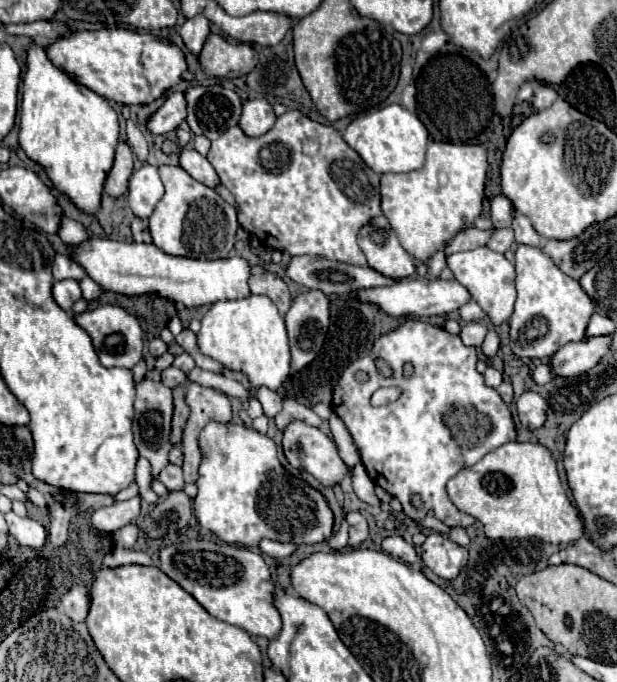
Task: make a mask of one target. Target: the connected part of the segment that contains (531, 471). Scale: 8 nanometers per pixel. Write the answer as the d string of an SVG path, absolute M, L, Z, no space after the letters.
M504 443L476 465L456 473L446 483L446 491L462 513L482 523L488 539L536 537L546 543L562 545L586 537L586 523L560 483L556 459L552 451L540 443Z

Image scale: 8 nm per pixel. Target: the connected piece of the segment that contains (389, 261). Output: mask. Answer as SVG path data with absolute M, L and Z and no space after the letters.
M384 215L370 219L358 233L358 245L368 265L386 277L408 277L414 273L414 257L404 251Z

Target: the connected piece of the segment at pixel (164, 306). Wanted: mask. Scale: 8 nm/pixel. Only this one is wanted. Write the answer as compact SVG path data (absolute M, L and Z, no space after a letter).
M102 291L102 295L96 299L96 302L89 304L88 309L94 309L100 305L120 305L124 309L128 309L128 313L136 315L136 317L144 317L148 323L148 329L152 331L152 335L156 335L158 331L158 323L162 325L162 321L166 321L174 311L174 303L164 299L164 297L156 297L154 293L148 295L120 295L120 293L112 293L112 291Z

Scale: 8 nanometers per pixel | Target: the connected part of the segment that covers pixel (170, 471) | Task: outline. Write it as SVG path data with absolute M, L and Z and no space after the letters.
M168 463L168 465L160 471L160 475L158 475L156 479L160 479L160 481L168 487L168 491L176 491L176 489L182 489L182 487L184 487L182 467L178 467L178 465L174 465L174 463Z

